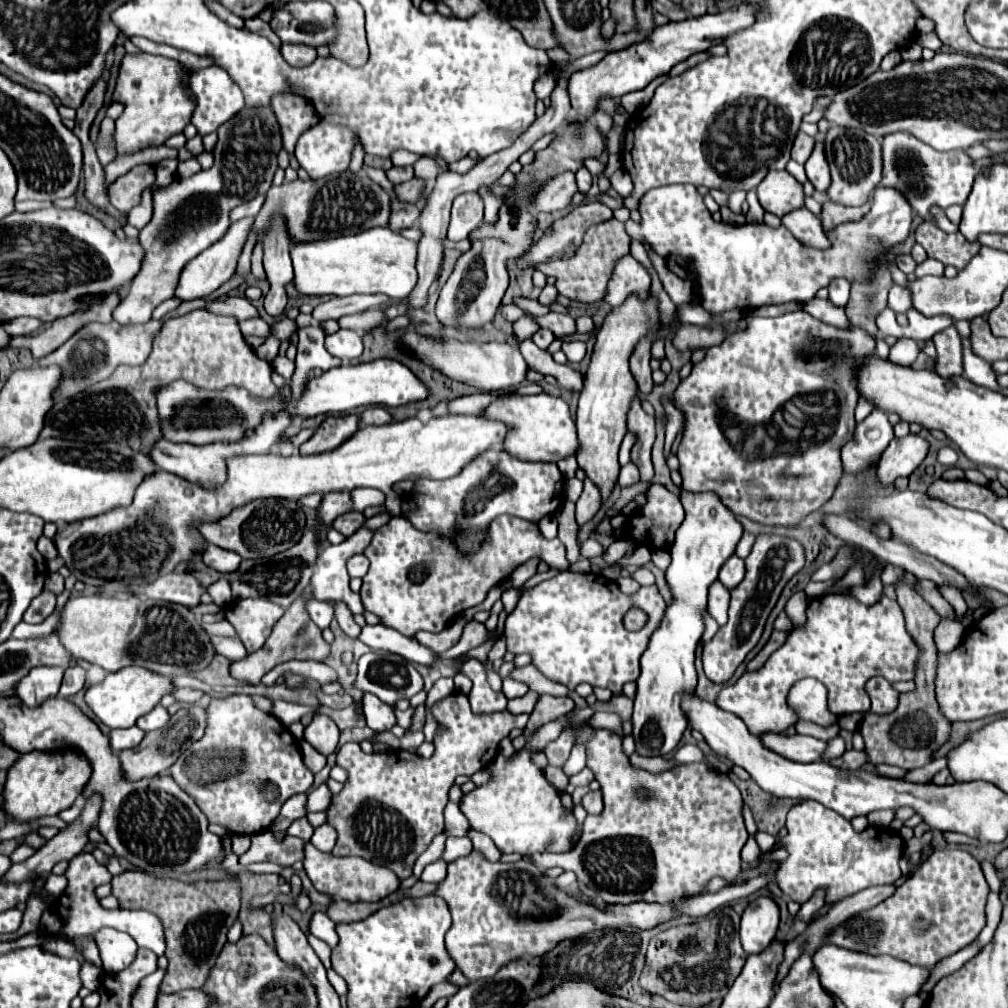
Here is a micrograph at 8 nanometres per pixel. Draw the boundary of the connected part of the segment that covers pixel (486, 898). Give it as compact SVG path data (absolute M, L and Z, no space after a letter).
M475 849L469 855L459 857L459 859L449 863L447 877L437 885L433 895L445 899L447 905L449 905L453 925L445 935L445 945L447 945L447 951L449 951L451 959L455 961L457 969L469 981L491 977L503 965L507 965L509 961L521 959L523 955L545 955L545 953L553 951L561 941L577 939L577 937L583 937L591 931L621 929L621 927L637 927L639 931L653 929L653 927L673 919L677 915L679 905L685 899L689 899L689 897L681 897L681 899L673 899L673 901L667 901L667 903L633 901L633 903L627 903L627 905L605 903L605 909L599 909L593 903L587 903L583 899L573 897L569 891L557 889L555 883L539 867L535 867L529 861L521 859L517 863L501 863L501 861L491 863L491 861L485 859L483 853L479 853Z

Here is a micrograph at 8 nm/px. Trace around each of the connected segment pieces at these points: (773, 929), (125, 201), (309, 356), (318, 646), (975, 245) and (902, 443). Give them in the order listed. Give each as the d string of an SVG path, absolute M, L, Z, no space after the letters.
M757 897L747 905L741 917L741 945L753 955L763 951L777 933L779 907L771 897Z
M137 165L129 173L117 177L109 187L109 203L121 211L129 213L141 201L141 193L155 183L155 165Z
M319 325L307 326L305 329L297 331L299 343L297 343L297 371L291 377L291 387L293 387L293 397L299 397L305 387L305 379L311 377L311 369L333 369L339 367L343 361L333 355L329 355L323 347L325 333Z
M303 593L297 601L293 601L293 605L285 611L285 615L281 617L281 621L273 627L273 633L269 635L269 639L265 641L265 645L247 655L241 661L235 661L231 665L231 675L239 681L247 681L249 685L257 685L261 681L261 677L271 671L275 665L289 661L289 659L313 659L313 661L321 661L329 655L329 645L323 641L321 637L321 629L317 629L317 625L313 625L313 621L309 621L309 613L305 609L307 601L311 599L309 593Z
M923 221L915 229L915 241L919 245L923 245L923 249L927 251L927 257L937 259L943 265L953 265L959 271L981 249L979 241L967 241L961 233L947 235L941 229L937 229L935 225L929 225L927 221Z
M907 435L903 439L895 437L879 459L879 467L877 467L879 481L883 485L889 485L899 475L909 477L925 459L927 451L929 451L929 443L919 435Z

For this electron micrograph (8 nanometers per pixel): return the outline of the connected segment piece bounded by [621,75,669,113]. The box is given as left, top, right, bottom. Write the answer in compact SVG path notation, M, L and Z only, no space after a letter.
M661 75L661 77L653 79L645 89L641 89L641 91L631 91L631 93L623 95L623 97L621 97L621 105L627 109L627 113L635 113L639 107L645 107L645 105L649 103L649 99L653 97L653 91L655 91L661 83L665 83L667 79L669 79L669 75Z

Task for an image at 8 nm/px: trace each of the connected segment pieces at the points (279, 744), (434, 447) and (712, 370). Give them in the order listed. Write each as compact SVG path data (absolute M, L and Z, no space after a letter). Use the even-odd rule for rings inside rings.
M249 695L211 699L203 739L193 743L169 773L195 799L209 823L223 825L233 835L267 831L281 805L313 785L313 775L303 765L295 737L273 715L259 711ZM227 761L235 761L237 769L227 773Z
M445 415L433 417L427 423L419 419L405 419L381 427L363 427L347 441L343 441L337 449L317 455L301 455L293 453L289 457L279 455L277 451L265 455L235 455L225 459L227 463L227 481L217 487L203 487L195 485L183 477L157 469L155 473L147 475L141 485L135 489L133 501L127 507L117 507L107 513L65 523L59 527L55 535L55 545L59 555L63 557L67 569L77 575L79 581L85 585L103 587L113 583L117 577L119 585L139 587L145 583L153 583L157 577L171 573L179 563L191 561L203 555L205 539L199 533L201 523L213 523L221 517L229 515L233 509L253 501L253 499L267 499L267 497L281 497L281 499L301 499L311 493L329 493L329 491L353 491L357 487L373 487L387 495L387 505L393 505L393 485L403 479L449 479L455 477L477 453L487 451L489 447L501 447L505 439L507 425L499 421L475 417L475 415Z
M791 311L781 317L749 317L749 327L743 333L735 333L725 339L725 343L717 347L709 347L705 351L705 359L697 363L691 371L691 375L681 381L681 385L675 389L675 407L685 411L685 429L683 429L683 439L679 443L677 458L680 463L679 472L683 477L683 487L701 493L701 491L715 491L721 501L735 513L735 515L745 515L753 521L765 523L765 525L785 525L785 527L795 527L805 515L817 511L823 503L827 503L843 475L843 465L839 451L853 437L855 429L855 419L853 419L853 409L857 405L857 389L855 389L855 375L853 369L859 365L859 359L875 349L873 337L859 329L851 327L849 331L837 329L833 325L827 325L815 317L811 317L805 311Z

